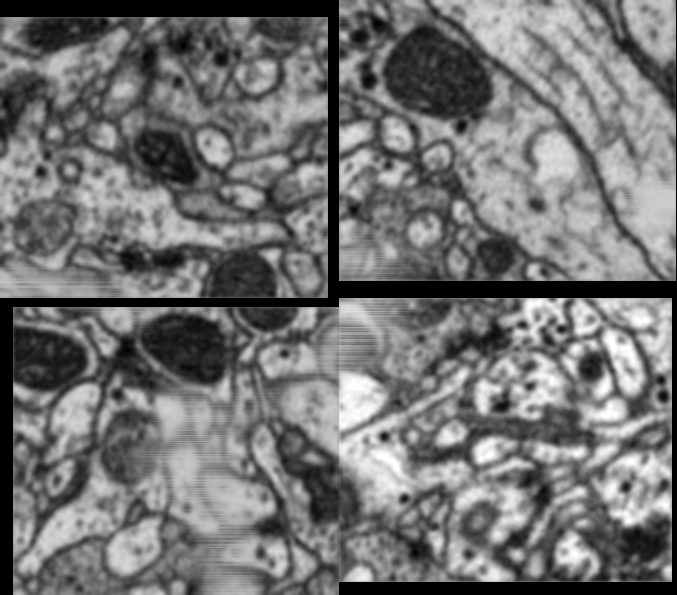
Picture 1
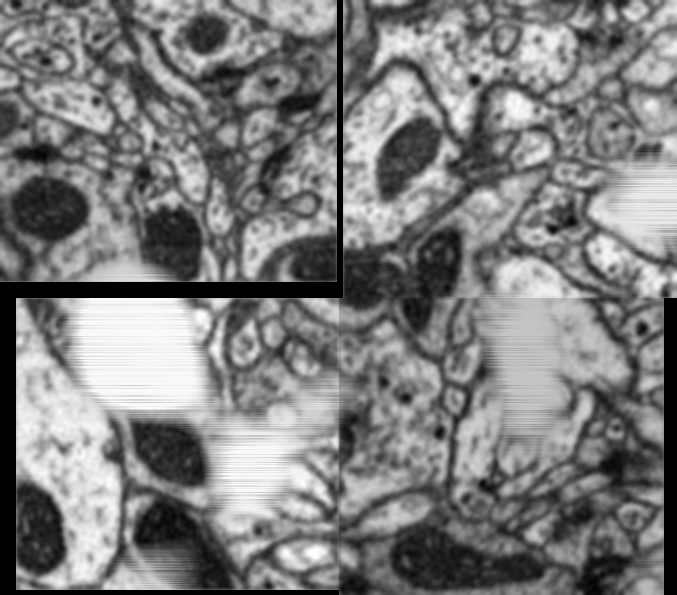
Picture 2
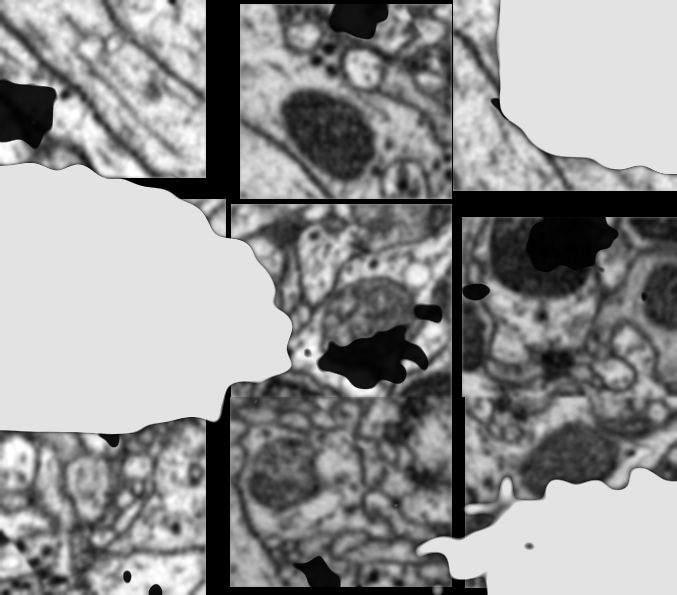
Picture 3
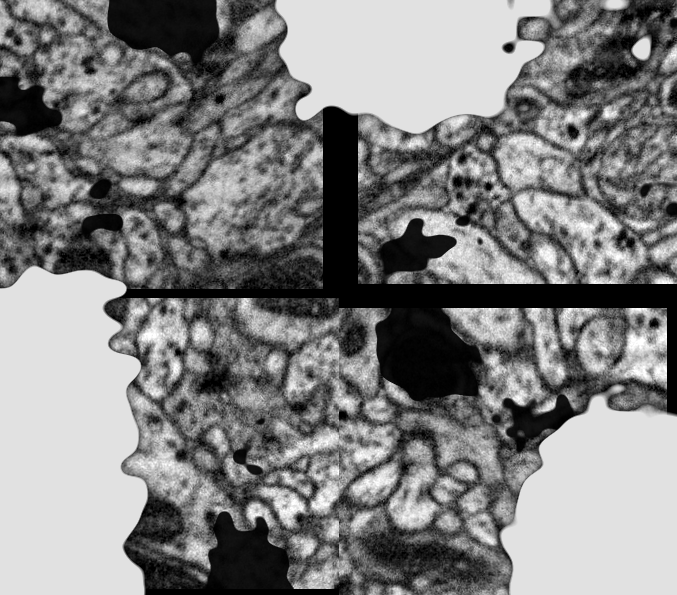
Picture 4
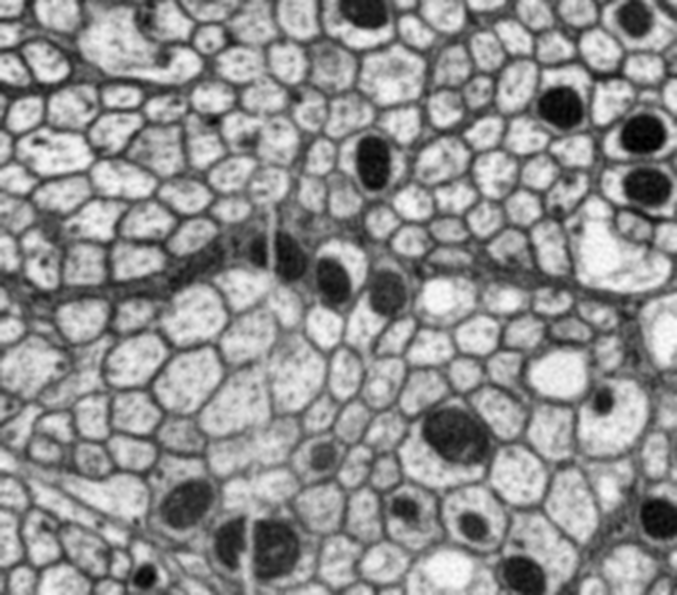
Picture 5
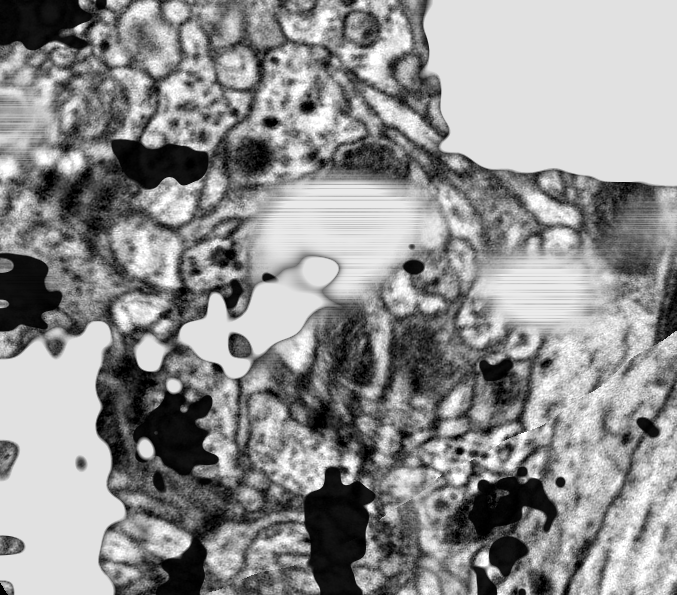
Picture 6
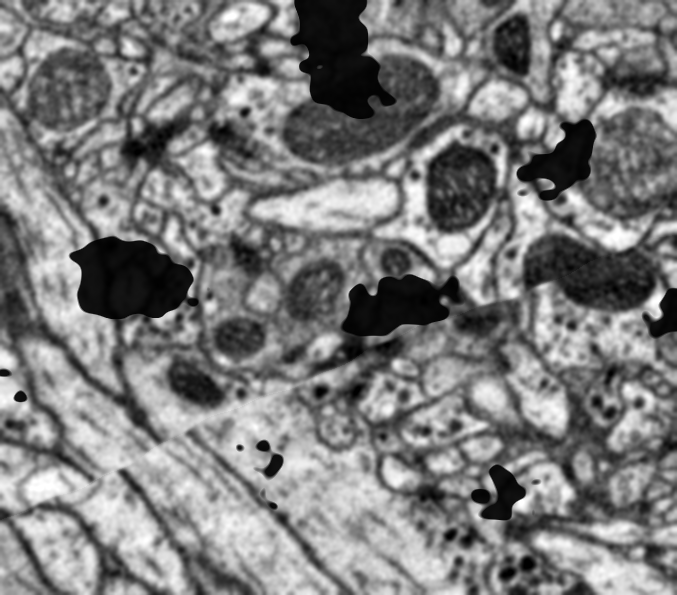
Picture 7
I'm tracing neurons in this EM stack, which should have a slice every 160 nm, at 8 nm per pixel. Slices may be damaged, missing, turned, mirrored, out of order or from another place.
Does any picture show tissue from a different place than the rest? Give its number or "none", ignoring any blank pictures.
5

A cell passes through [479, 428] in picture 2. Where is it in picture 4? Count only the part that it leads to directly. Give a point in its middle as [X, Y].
[413, 508]

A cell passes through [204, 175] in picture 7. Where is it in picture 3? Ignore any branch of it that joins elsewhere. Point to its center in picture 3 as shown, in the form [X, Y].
[401, 551]

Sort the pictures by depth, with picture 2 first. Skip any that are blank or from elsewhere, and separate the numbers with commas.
2, 4, 6, 1, 3, 7

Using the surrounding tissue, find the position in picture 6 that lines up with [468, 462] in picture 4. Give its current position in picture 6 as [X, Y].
[421, 108]

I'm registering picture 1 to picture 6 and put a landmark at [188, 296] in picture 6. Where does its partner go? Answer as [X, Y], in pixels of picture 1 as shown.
[263, 485]

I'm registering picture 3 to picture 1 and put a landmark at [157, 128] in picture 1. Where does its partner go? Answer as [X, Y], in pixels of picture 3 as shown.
[74, 471]

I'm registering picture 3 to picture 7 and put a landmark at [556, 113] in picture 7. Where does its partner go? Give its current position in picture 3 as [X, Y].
[303, 271]

